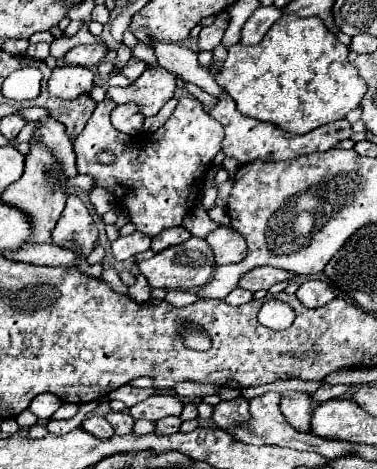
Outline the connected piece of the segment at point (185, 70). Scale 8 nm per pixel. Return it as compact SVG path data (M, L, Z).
M141 27L141 31L133 33L137 37L139 43L145 43L149 49L155 51L157 63L161 67L165 67L167 71L179 75L183 81L189 81L193 85L199 85L203 91L211 93L211 95L219 95L223 93L223 89L217 85L215 75L211 75L207 71L207 67L201 67L197 63L197 53L193 53L191 49L185 49L181 45L173 45L173 43L157 43L149 39L149 31L145 31Z

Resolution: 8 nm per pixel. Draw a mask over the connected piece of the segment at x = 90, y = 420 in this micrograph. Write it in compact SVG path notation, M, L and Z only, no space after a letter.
M93 415L93 417L87 417L81 425L81 429L89 431L89 433L95 433L99 439L109 439L113 437L113 427L105 421L105 417L99 417L99 415Z

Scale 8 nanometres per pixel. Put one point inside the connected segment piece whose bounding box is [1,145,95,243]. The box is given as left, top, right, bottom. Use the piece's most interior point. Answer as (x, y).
(38, 194)

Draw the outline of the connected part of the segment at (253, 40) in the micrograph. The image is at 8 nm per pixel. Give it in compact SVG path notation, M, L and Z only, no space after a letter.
M259 7L253 11L253 15L243 25L243 39L245 45L257 45L263 35L269 31L269 27L281 17L281 9L277 7Z

